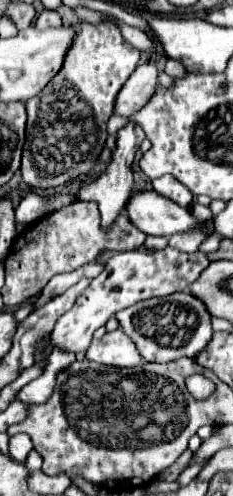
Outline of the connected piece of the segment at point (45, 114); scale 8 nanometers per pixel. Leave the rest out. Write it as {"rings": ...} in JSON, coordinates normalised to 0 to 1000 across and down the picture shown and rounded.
{"rings":[[[322,40],[330,73],[279,109],[262,141],[116,214],[116,258],[90,351],[124,379],[262,375],[399,343],[451,278],[459,242],[485,230],[485,206],[536,161],[597,125],[597,101],[528,85],[519,56],[442,40],[391,48]]]}

